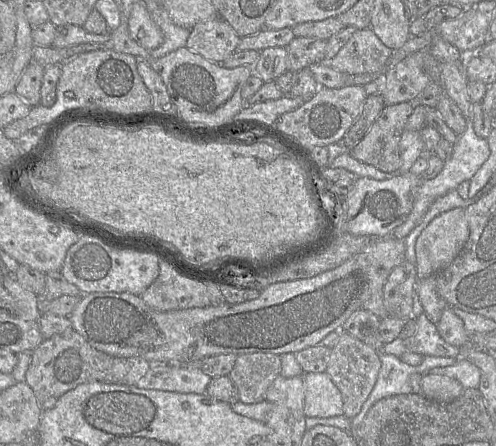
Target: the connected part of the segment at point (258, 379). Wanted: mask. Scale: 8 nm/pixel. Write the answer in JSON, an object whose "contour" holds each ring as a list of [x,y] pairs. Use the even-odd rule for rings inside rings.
{"contour":[[[256,352],[237,356],[228,376],[238,388],[239,401],[254,404],[265,400],[268,388],[280,373],[280,355]]]}

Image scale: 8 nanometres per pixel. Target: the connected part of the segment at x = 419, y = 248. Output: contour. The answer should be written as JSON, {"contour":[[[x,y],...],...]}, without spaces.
{"contour":[[[464,208],[436,216],[421,232],[415,245],[417,278],[435,276],[459,254],[469,238]]]}

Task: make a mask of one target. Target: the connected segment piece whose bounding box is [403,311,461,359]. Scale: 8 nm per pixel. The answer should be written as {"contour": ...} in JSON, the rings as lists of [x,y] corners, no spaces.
{"contour":[[[424,311],[416,318],[416,332],[403,339],[407,351],[422,356],[461,358],[461,349],[445,342]]]}

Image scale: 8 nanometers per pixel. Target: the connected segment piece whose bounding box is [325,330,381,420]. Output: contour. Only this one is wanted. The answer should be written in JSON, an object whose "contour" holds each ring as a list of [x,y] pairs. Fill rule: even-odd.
{"contour":[[[344,330],[332,348],[326,373],[339,389],[343,400],[343,415],[352,420],[361,410],[372,392],[381,368],[378,351]]]}

